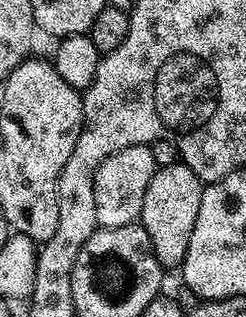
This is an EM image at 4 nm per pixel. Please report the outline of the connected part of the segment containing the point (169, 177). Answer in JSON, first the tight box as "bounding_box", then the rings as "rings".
{"bounding_box":[138,160,205,268],"rings":[[[179,160],[169,166],[161,166],[154,172],[150,185],[146,187],[138,222],[146,228],[146,236],[150,236],[154,256],[161,267],[179,268],[184,263],[190,232],[194,232],[194,220],[198,220],[198,204],[202,204],[204,188],[205,183]]]}

